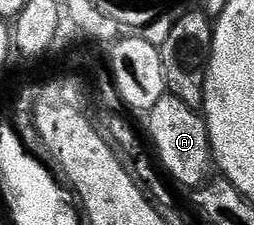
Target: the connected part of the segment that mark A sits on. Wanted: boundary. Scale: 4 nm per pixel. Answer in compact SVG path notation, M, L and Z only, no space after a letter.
M166 94L159 98L159 102L155 102L155 106L147 113L147 120L149 120L150 136L148 136L148 139L151 141L151 144L151 139L153 139L153 144L157 147L155 156L159 161L160 167L166 173L169 171L179 183L186 184L189 190L196 190L205 184L211 176L211 173L209 173L209 164L211 168L211 153L209 150L209 131L205 125L204 115L198 109L187 106L187 102L179 102L179 98Z

